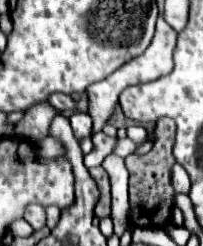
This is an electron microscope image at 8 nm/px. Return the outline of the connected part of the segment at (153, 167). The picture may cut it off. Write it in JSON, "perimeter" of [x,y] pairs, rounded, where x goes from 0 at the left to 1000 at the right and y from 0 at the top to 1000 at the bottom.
{"perimeter":[[[793,480],[759,520],[759,593],[709,634],[631,634],[621,683],[640,691],[640,902],[660,919],[788,919],[828,902],[857,846],[857,764],[842,744],[842,687],[867,663],[847,642],[847,598],[862,577],[867,504],[842,480]]]}

